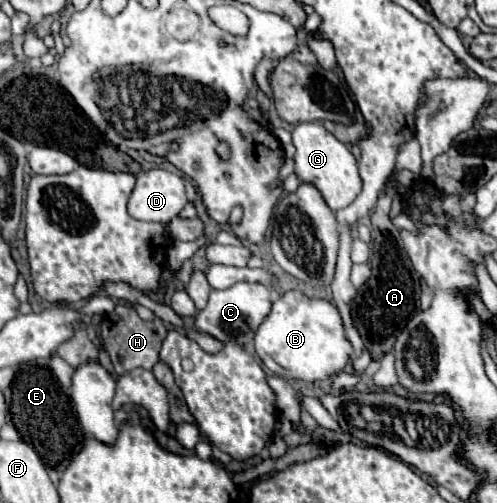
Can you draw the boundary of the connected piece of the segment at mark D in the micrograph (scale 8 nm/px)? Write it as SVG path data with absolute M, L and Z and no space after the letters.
M153 168L137 176L129 198L129 214L143 222L169 222L187 204L185 184L179 174Z

